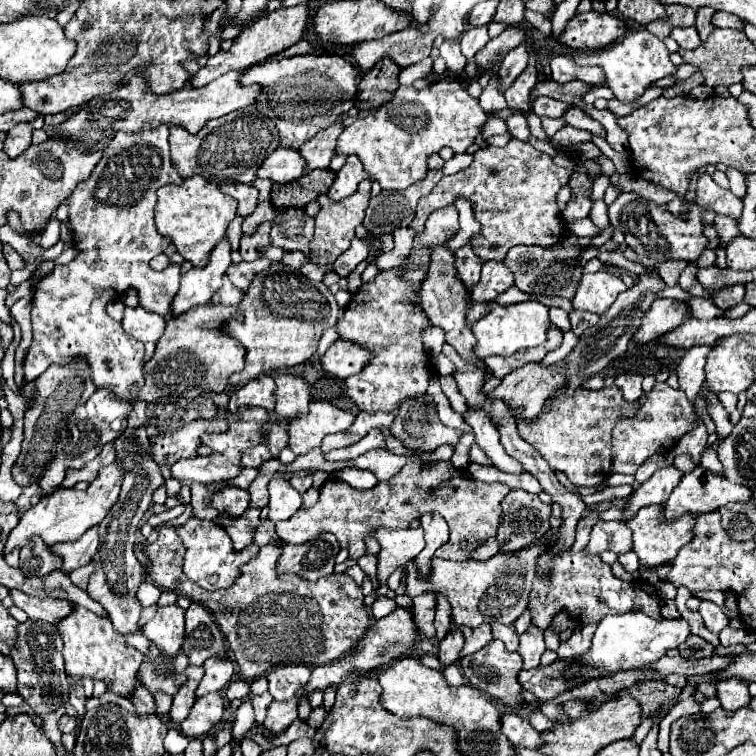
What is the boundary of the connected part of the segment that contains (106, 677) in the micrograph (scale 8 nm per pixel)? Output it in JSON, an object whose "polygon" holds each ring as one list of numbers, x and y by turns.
{"polygon":[[73,605,73,611,65,619,61,619,55,627,65,643,63,645,65,669,73,681,79,681,85,677,103,679,103,681,113,683,113,689,111,689,113,693,117,693,121,697,131,695,131,689,137,683,135,673,137,673,139,665,143,663,143,655,137,649,129,647,125,643,125,637,119,637,119,633,115,633,107,615,99,617,81,605]]}

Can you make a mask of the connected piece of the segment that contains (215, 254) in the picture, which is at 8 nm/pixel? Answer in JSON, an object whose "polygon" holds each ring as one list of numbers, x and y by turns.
{"polygon":[[227,239,219,241,219,245,211,251,211,261,203,269,191,269,181,275,181,287,171,303,169,317,175,319,189,311,195,305,207,305,215,289,221,285,221,275,231,265,231,247]]}

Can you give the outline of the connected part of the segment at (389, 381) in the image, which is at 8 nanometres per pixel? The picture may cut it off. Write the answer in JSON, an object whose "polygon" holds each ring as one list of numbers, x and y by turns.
{"polygon":[[455,205,441,207,433,211,425,223,425,231,415,235,413,253,407,265,395,271,381,271,371,283,359,287,359,291,347,303,347,309,337,323,339,337,357,341,359,345,371,349,373,359,365,365,365,369,353,377,345,379,347,397,351,397,359,409,373,411,395,411,399,403,407,397,419,397,427,391,429,385,429,367,431,359,427,357,421,341,421,329,425,329,429,319,419,313,415,305,415,285,419,285,419,277,423,277,427,269,427,253,423,253,423,245,437,245,447,237,455,235,459,229,457,209]]}

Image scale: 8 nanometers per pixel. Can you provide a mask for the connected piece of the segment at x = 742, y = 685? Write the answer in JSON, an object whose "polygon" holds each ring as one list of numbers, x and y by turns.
{"polygon":[[739,677,721,679,715,683,717,699,721,701,721,707,727,711,737,711,741,707,747,707,751,701,751,695,747,691,747,681]]}

